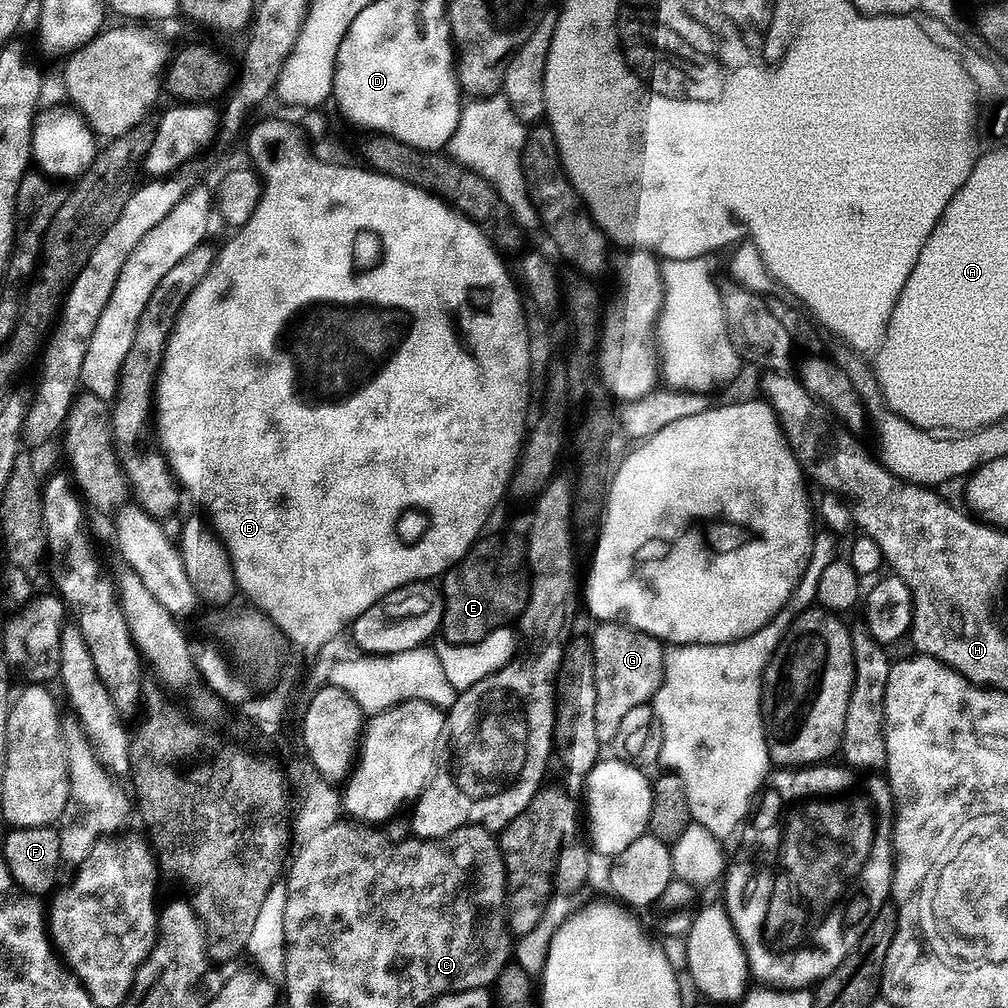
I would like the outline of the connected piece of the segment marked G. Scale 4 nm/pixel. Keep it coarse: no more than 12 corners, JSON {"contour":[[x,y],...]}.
{"contour":[[600,622],[594,650],[595,729],[613,743],[622,718],[649,703],[665,645]]}

